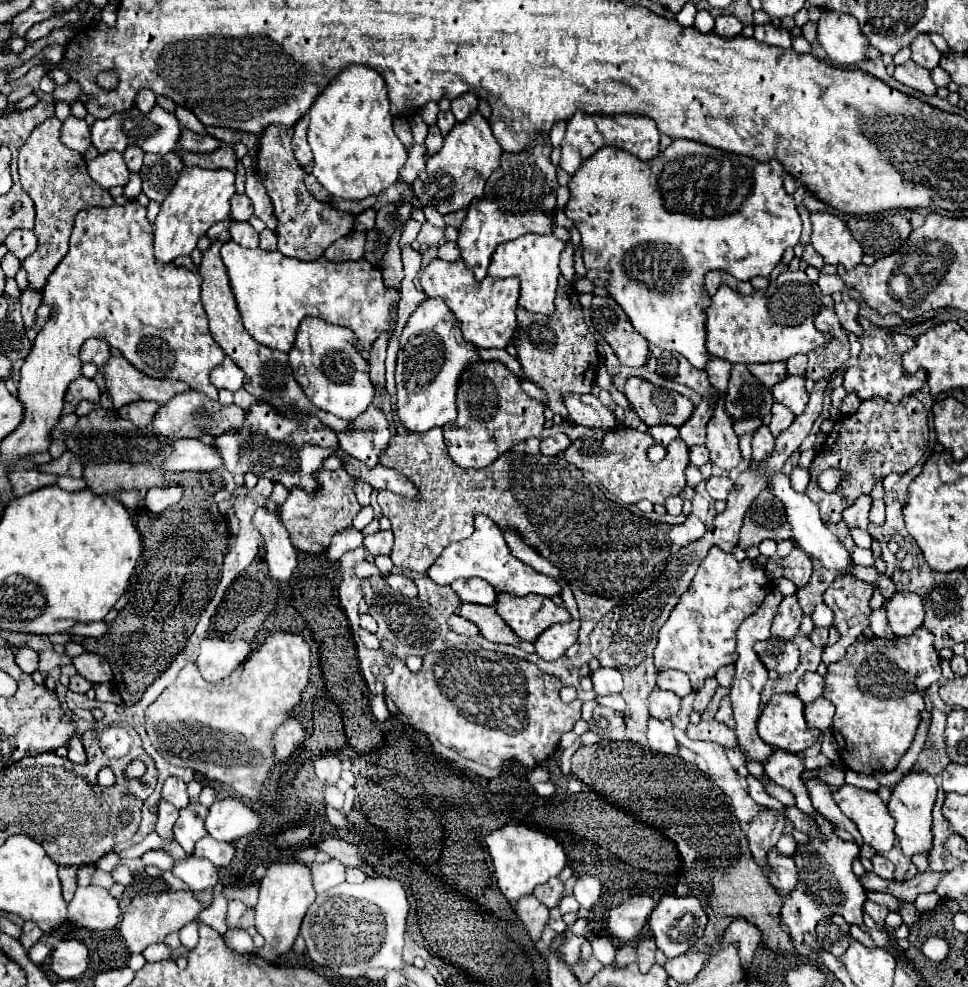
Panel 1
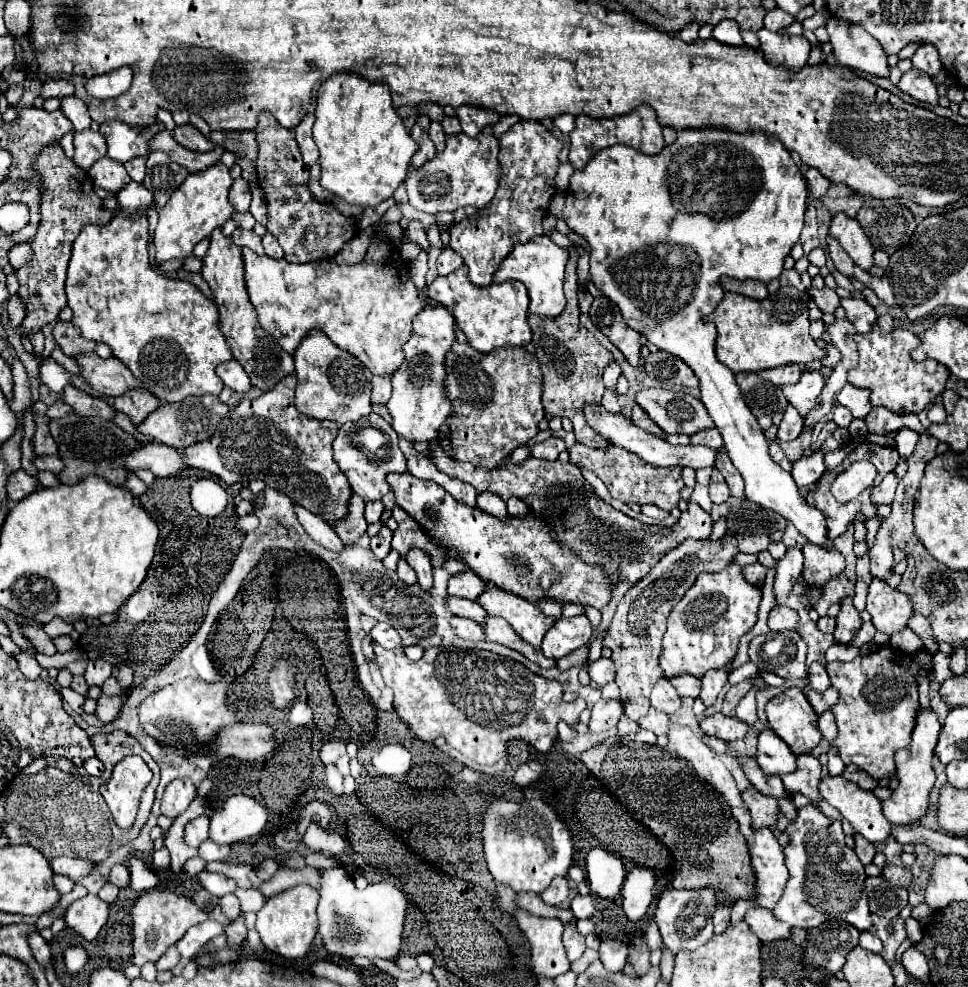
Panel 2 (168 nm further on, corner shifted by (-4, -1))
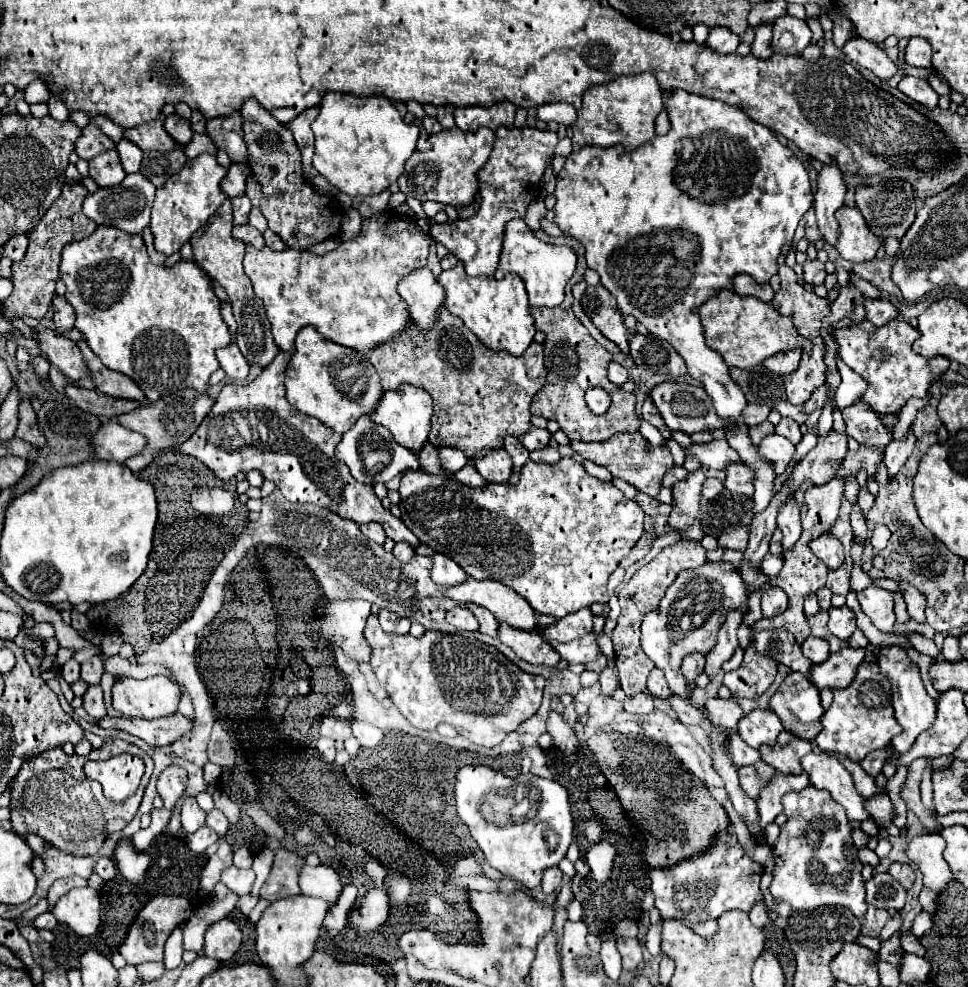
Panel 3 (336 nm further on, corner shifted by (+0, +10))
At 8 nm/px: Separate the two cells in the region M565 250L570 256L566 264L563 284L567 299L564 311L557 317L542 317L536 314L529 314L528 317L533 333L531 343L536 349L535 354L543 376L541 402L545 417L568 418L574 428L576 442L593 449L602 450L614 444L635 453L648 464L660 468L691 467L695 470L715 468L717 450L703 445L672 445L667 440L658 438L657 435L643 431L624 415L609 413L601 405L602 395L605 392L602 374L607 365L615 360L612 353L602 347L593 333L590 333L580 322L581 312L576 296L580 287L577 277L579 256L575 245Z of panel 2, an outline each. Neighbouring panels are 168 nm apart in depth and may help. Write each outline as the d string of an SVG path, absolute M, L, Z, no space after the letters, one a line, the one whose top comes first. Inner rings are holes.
M575 245L565 249L570 253L565 268L565 280L563 291L567 303L564 311L557 317L542 317L529 314L528 323L532 329L532 342L536 349L537 361L539 361L543 376L543 395L541 402L545 417L568 418L574 428L577 443L582 443L593 449L604 449L611 445L610 440L601 436L590 428L590 424L584 416L584 408L587 404L601 404L605 385L602 380L607 365L614 362L614 356L580 322L581 312L578 306L577 292L579 280L577 277L578 252Z
M587 404L584 408L584 416L586 421L590 424L590 428L610 440L611 444L627 449L635 453L636 456L641 457L644 461L648 462L648 464L660 468L691 467L695 470L715 468L717 450L703 445L672 445L668 443L667 440L658 438L657 435L643 431L640 427L634 425L631 419L626 419L624 415L609 413L609 411L604 408L605 407L601 404Z

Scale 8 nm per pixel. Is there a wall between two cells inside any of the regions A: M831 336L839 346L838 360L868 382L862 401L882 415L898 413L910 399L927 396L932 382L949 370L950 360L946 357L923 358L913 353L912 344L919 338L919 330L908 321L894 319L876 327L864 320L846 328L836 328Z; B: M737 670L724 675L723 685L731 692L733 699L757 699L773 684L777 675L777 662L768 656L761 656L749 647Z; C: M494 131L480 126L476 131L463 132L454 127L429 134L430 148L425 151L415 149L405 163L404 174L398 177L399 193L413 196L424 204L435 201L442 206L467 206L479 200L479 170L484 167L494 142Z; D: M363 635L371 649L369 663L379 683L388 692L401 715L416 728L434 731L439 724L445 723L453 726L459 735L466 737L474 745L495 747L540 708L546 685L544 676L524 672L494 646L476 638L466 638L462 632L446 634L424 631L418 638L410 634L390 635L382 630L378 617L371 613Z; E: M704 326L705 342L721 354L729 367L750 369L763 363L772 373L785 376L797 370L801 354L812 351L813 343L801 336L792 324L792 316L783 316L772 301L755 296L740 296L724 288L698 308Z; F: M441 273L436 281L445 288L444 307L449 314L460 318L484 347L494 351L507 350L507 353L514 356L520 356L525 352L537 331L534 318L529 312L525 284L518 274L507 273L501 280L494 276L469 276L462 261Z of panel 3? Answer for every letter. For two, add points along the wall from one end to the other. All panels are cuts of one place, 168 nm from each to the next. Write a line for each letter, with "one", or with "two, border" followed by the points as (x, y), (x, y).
A: one
B: one
C: one
D: one
E: two, border (803, 352), (798, 348), (779, 351), (766, 357), (763, 362)
F: one

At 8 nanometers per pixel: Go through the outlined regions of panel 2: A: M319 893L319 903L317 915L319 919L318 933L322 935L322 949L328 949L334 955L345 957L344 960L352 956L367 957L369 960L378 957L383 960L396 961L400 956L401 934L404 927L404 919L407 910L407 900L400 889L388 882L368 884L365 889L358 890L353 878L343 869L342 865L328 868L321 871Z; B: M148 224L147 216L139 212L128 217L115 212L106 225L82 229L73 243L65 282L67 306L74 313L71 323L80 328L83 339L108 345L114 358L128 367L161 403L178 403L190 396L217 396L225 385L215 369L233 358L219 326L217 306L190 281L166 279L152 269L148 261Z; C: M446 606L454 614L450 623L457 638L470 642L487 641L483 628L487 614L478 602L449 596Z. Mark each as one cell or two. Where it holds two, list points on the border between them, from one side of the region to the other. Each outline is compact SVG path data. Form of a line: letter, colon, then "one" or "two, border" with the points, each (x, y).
A: one
B: one
C: two, border (454, 616), (470, 618), (482, 626)

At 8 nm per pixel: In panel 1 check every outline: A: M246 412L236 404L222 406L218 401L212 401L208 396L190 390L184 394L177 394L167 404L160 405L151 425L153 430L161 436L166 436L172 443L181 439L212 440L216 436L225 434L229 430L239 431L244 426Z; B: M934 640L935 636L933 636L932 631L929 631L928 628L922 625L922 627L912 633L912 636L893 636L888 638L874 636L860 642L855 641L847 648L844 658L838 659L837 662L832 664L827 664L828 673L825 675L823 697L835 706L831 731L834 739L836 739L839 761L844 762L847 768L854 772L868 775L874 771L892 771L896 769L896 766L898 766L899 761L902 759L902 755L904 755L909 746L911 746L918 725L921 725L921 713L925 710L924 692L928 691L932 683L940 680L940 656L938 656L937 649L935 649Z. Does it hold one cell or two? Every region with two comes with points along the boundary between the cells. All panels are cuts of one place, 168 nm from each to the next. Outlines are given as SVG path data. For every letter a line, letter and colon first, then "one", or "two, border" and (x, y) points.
A: one
B: one

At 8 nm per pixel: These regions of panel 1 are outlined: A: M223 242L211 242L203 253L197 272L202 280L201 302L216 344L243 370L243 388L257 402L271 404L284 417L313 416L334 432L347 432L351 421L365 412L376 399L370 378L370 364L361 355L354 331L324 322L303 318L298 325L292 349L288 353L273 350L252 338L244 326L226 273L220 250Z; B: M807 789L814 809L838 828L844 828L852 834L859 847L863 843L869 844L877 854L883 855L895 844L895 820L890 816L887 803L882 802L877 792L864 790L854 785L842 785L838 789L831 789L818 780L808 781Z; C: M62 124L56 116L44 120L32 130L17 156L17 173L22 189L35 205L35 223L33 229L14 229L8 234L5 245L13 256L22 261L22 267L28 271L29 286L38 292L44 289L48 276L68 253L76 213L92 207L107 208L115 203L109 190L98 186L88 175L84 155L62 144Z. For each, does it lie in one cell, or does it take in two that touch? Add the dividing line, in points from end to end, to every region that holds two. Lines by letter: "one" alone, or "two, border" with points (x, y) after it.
A: two, border (287, 353), (288, 363), (295, 382), (301, 388), (305, 397), (315, 407), (350, 421)
B: two, border (833, 789), (832, 799), (855, 825), (863, 842)
C: two, border (33, 229), (36, 247), (22, 262)

